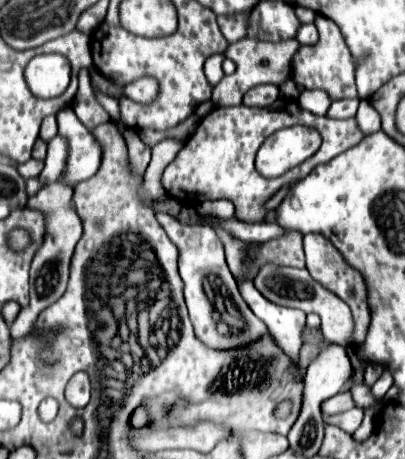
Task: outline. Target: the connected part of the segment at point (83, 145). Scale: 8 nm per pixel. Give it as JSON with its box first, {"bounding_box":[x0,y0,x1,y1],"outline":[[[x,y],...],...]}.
{"bounding_box":[56,108,100,187],"outline":[[[70,108],[66,112],[62,110],[56,118],[58,136],[68,142],[67,165],[59,181],[74,187],[96,174],[100,166],[100,144]]]}

